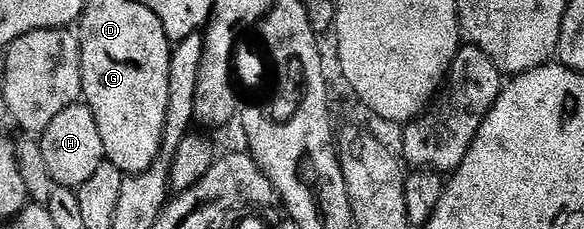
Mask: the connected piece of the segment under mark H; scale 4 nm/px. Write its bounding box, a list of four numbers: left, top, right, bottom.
[39,103,106,190]

